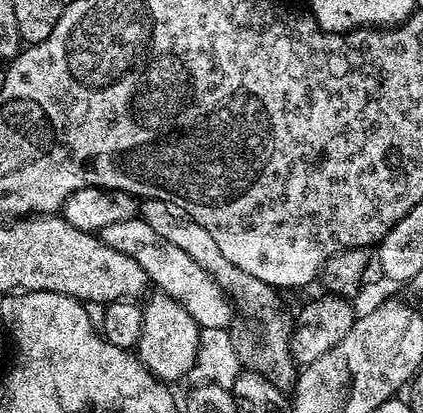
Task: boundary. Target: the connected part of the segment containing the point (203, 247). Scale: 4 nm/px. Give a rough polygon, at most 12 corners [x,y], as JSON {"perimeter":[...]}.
{"perimeter":[[159,199],[140,218],[212,276],[241,366],[289,392],[296,323],[264,281]]}

